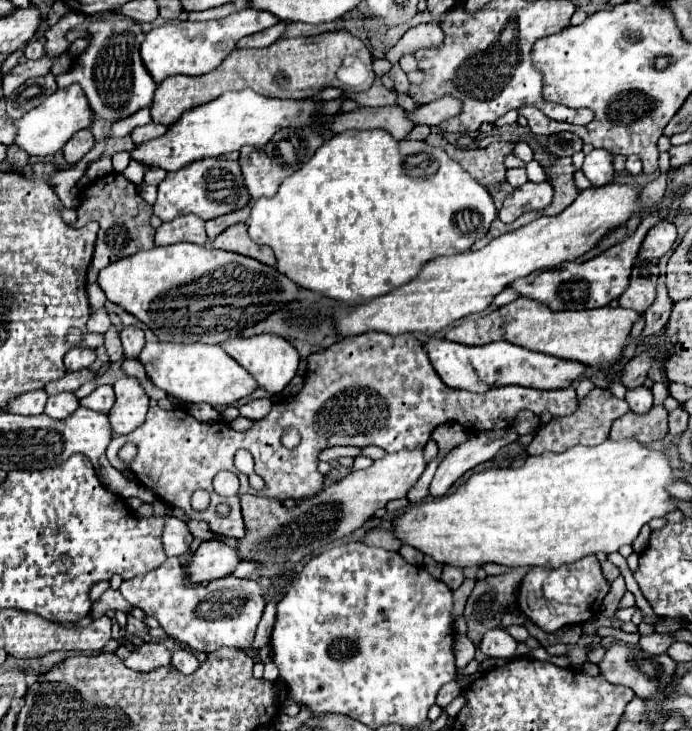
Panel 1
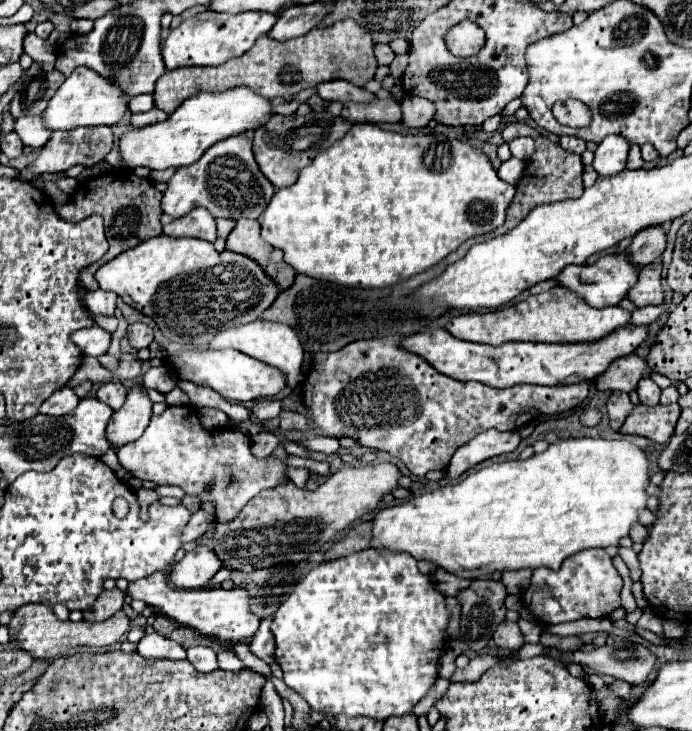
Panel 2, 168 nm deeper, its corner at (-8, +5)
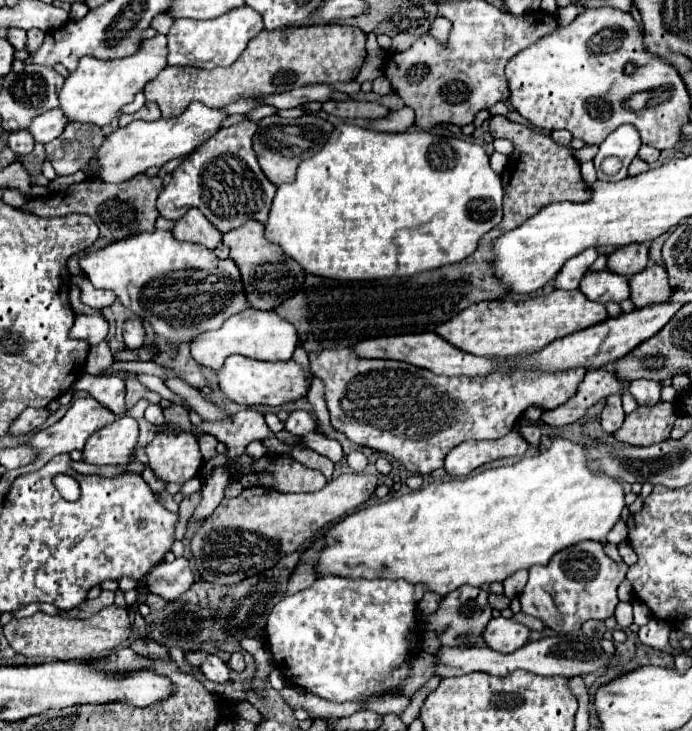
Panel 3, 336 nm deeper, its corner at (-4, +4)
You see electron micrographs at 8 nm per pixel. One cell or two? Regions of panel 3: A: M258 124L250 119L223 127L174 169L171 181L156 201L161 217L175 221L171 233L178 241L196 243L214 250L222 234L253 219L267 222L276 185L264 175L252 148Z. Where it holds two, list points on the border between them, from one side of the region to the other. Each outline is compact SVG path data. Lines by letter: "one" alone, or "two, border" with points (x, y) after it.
A: two, border (175, 222), (192, 207), (196, 207), (221, 234)

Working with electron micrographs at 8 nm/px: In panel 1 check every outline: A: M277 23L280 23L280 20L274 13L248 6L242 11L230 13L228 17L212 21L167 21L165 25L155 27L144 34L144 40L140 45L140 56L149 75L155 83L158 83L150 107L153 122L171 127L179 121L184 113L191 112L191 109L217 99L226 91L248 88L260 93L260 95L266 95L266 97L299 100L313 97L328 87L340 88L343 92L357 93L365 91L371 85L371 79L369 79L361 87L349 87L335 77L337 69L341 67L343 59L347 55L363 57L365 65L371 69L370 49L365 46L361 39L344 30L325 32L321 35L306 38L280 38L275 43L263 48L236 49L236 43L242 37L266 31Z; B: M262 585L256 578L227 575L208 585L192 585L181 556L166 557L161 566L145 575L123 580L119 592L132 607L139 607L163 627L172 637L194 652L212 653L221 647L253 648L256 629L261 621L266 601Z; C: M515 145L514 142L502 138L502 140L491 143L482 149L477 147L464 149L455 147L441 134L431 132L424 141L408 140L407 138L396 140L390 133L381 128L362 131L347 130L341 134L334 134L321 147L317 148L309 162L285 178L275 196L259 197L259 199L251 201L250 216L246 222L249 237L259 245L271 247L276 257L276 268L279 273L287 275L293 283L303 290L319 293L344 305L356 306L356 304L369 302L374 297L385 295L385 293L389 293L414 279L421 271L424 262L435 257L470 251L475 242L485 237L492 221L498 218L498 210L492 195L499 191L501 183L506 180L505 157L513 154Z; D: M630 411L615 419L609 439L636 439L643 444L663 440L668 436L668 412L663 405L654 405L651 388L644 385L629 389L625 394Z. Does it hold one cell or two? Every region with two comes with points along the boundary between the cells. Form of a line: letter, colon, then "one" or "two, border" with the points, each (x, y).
A: two, border (235, 48), (205, 74), (198, 76), (172, 74), (158, 84)
B: one
C: two, border (425, 140), (427, 144), (442, 148), (491, 195)
D: two, border (653, 404), (647, 412), (637, 413), (633, 410), (630, 411)

